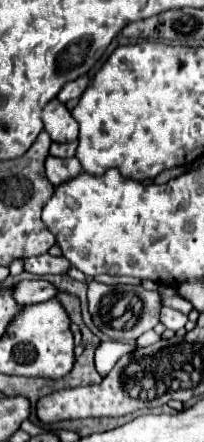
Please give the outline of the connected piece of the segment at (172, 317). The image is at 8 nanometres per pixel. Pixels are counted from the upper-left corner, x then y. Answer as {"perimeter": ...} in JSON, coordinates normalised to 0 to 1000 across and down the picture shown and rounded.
{"perimeter":[[[804,695],[804,699],[794,699],[794,708],[784,708],[784,726],[794,726],[794,731],[824,740],[824,744],[853,744],[853,749],[873,749],[873,744],[892,744],[892,740],[912,735],[922,717],[912,717],[902,708],[863,704],[863,699]]]}

